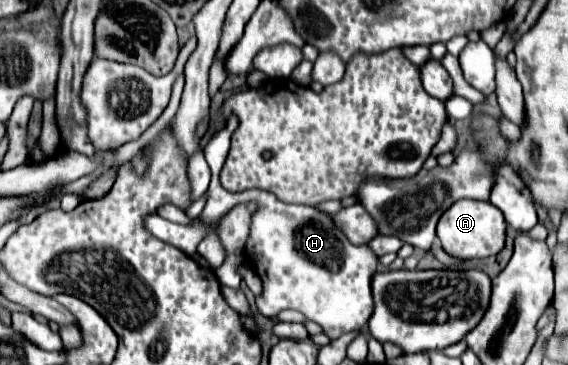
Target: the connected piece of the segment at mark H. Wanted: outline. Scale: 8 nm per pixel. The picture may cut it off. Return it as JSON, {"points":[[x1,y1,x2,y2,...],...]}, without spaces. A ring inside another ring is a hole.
{"points":[[222,128,206,146,206,162,212,170,212,180,202,218,206,222,216,222,240,202,258,202,258,212,252,218,252,230,246,244,246,256,254,260,256,274,264,284,264,294,256,298,260,314,274,318,280,310,298,310,308,320,316,322,330,340,362,328,374,310,370,290,374,270,378,270,378,258,374,252,366,244,350,244,332,218,314,206,286,204,272,192,258,188,244,192,224,190,220,184,220,170,228,156,230,134,232,132]]}

